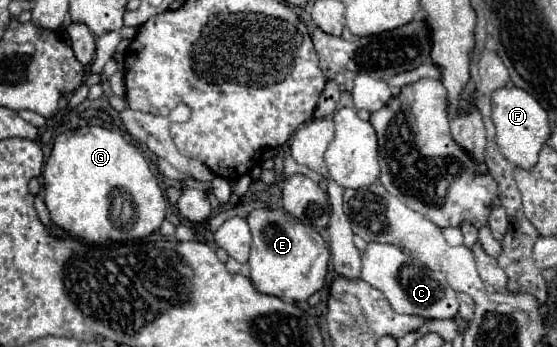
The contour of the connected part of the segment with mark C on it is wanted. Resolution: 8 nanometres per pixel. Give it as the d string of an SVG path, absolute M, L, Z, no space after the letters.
M369 242L363 252L363 270L361 278L381 290L385 298L391 302L395 312L401 314L419 314L431 320L439 318L455 318L459 310L457 292L449 286L447 276L443 272L433 272L425 268L419 260L413 260L405 256L397 246L393 244L381 244L381 242Z

